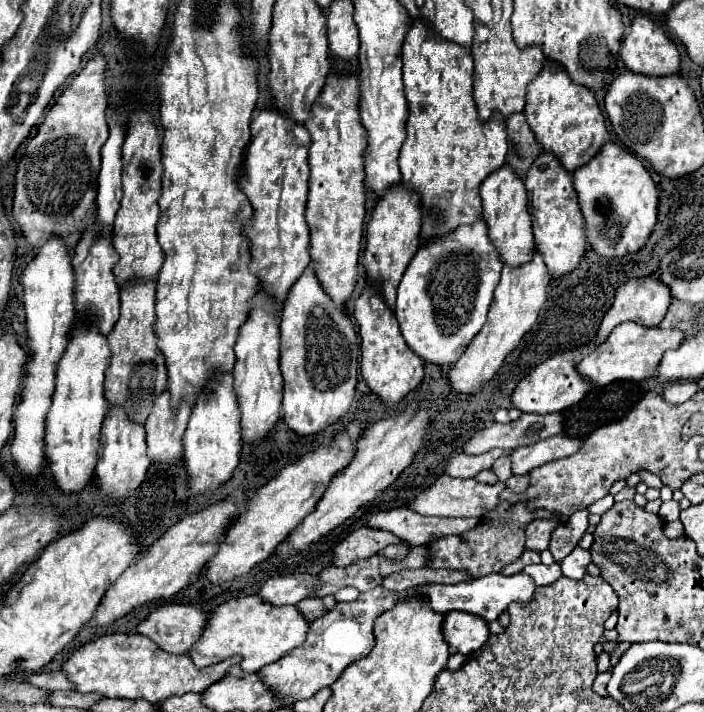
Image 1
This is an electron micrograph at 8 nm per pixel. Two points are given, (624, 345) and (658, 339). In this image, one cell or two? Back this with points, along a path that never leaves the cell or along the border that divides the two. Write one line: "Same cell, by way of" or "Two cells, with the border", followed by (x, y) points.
Same cell, by way of (625, 347)

